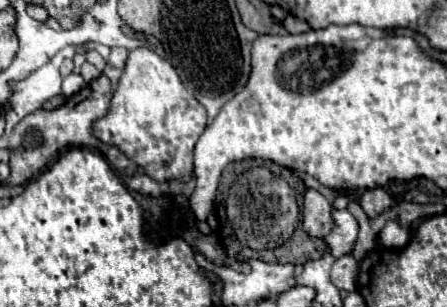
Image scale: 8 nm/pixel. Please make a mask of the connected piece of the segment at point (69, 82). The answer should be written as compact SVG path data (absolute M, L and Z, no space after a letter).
M71 73L71 75L67 75L67 77L63 79L63 95L65 95L65 97L77 93L81 87L85 87L85 79L81 79L81 75Z

